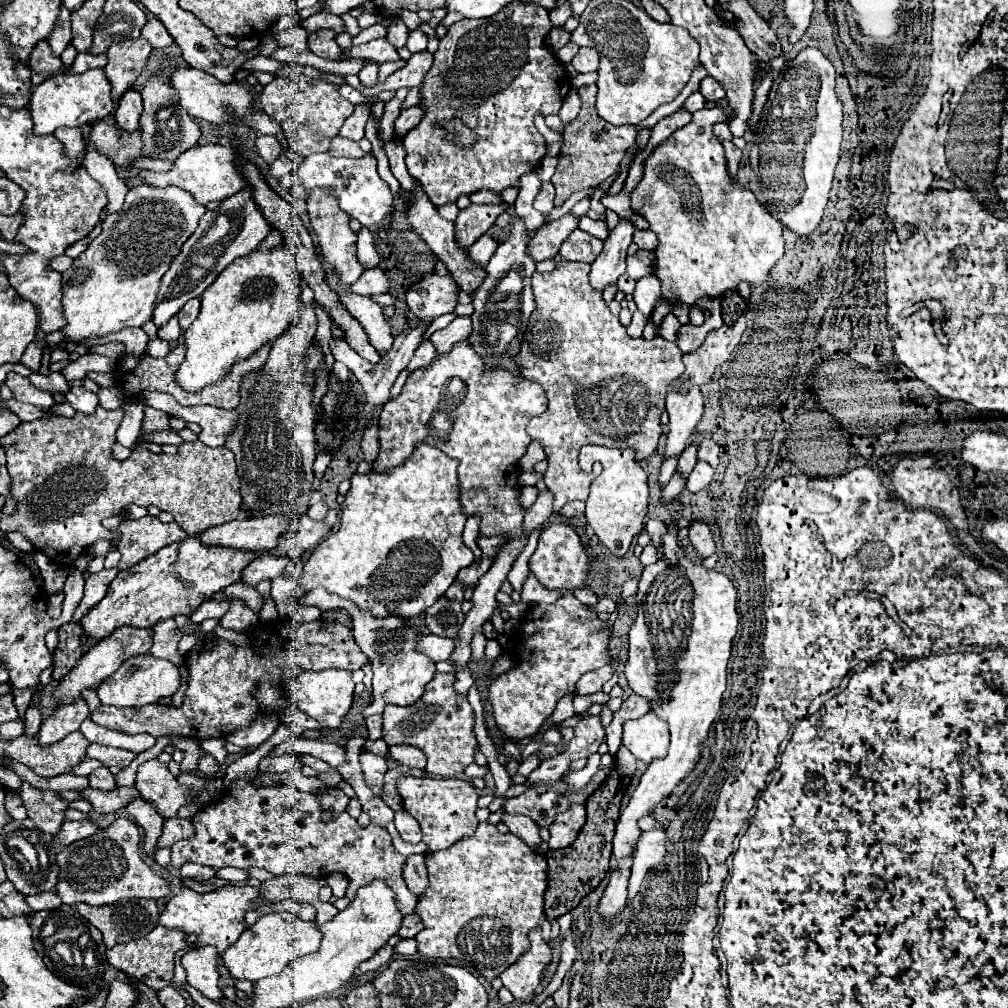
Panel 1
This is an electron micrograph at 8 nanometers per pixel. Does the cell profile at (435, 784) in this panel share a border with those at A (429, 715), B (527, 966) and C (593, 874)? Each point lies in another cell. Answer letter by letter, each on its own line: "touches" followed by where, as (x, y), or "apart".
A: touches (446, 777)
B: apart
C: apart

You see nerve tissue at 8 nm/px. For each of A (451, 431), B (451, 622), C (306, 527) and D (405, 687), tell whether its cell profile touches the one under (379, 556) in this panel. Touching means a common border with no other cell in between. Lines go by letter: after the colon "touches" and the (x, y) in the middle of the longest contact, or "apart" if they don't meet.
A: touches (443, 453)
B: touches (432, 605)
C: touches (320, 541)
D: touches (357, 606)

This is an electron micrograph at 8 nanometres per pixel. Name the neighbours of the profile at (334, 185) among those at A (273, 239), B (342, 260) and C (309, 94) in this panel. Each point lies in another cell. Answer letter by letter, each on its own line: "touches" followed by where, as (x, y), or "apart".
A: apart
B: touches (330, 198)
C: touches (316, 151)

